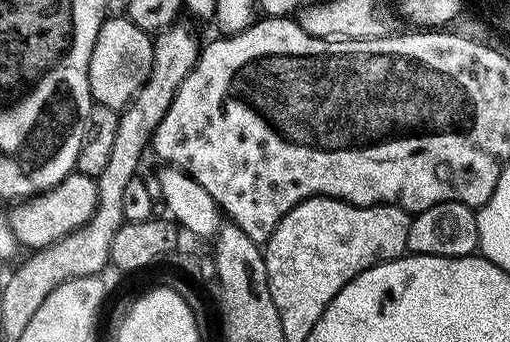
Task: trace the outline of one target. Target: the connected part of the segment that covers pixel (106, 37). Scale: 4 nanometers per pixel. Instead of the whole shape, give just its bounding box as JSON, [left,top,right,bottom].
[90,17,155,112]

